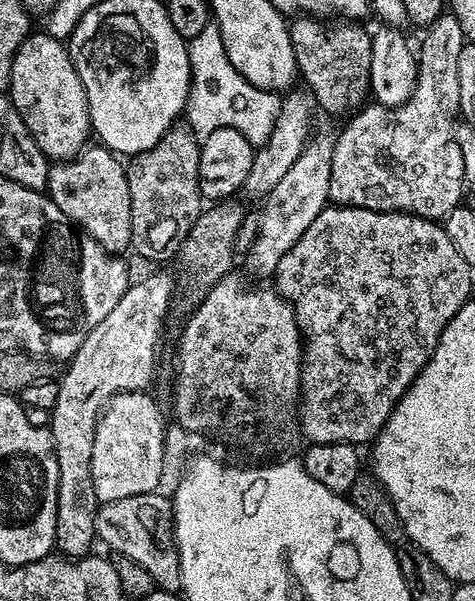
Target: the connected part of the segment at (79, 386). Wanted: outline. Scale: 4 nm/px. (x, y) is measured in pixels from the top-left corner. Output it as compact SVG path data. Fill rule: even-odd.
M148 274L131 283L128 291L114 304L114 309L105 316L90 336L82 340L78 352L67 363L68 371L59 379L58 400L50 411L50 429L52 447L58 460L58 508L56 509L56 545L55 549L63 557L83 558L89 553L96 537L96 512L98 503L94 492L94 480L90 472L90 456L94 456L94 432L108 401L116 394L131 390L147 391L148 385L156 378L156 349L160 346L160 337L164 334L164 321L168 318L168 309L172 306L172 293L176 282L168 274Z

